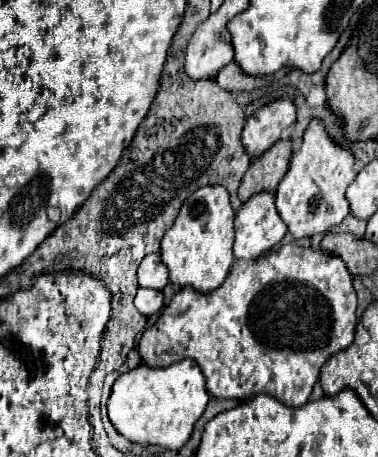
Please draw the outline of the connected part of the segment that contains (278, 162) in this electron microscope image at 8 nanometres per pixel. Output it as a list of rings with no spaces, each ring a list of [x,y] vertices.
[[[277,141],[271,151],[263,153],[257,159],[251,159],[249,171],[245,173],[241,185],[239,185],[239,199],[245,203],[251,195],[261,191],[277,191],[277,185],[287,173],[289,161],[293,155],[291,141]]]

